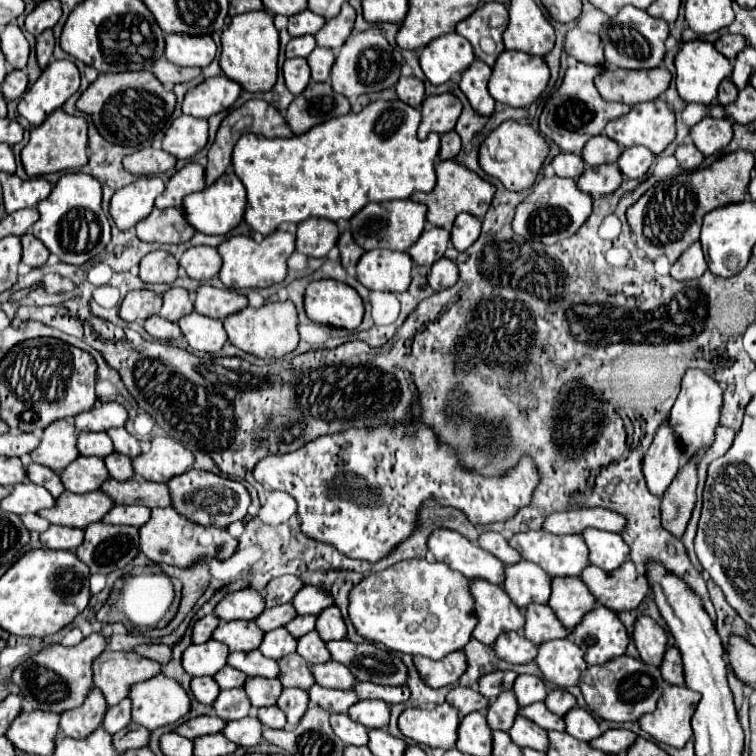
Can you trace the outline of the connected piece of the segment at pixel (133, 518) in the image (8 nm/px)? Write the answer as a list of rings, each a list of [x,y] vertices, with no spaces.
[[[115,505],[101,521],[111,523],[111,525],[141,527],[149,519],[149,513],[151,513],[151,509],[139,507],[139,505]]]

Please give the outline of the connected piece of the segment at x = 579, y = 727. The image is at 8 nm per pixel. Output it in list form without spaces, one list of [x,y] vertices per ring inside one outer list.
[[[573,707],[571,711],[565,713],[565,731],[569,735],[573,735],[575,739],[583,739],[583,741],[589,741],[597,735],[601,735],[601,729],[595,721],[595,717],[585,711],[585,709],[579,709],[579,707]]]

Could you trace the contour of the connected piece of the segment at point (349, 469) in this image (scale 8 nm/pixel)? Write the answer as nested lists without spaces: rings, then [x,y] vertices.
[[[395,425],[395,427],[379,427],[375,431],[367,429],[351,429],[345,433],[319,437],[295,453],[269,455],[261,459],[253,471],[253,477],[267,489],[279,489],[289,493],[299,505],[301,531],[319,539],[323,543],[331,543],[339,549],[339,553],[365,559],[379,561],[391,547],[407,539],[415,527],[417,509],[425,499],[433,499],[439,505],[451,505],[461,509],[469,521],[473,523],[493,523],[509,519],[517,509],[525,507],[531,501],[531,493],[539,483],[539,473],[533,465],[531,457],[523,457],[519,465],[509,471],[505,477],[483,477],[473,471],[465,471],[459,467],[455,453],[447,445],[439,445],[433,431],[423,425]]]

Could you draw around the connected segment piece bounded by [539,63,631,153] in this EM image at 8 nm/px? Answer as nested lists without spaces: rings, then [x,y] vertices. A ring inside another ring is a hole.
[[[573,63],[565,77],[563,77],[563,83],[561,87],[549,97],[543,113],[541,113],[541,119],[539,119],[539,129],[541,133],[555,141],[561,151],[569,151],[569,153],[581,153],[585,143],[603,133],[605,125],[621,115],[627,115],[629,113],[629,105],[625,103],[609,103],[605,101],[597,87],[595,87],[595,77],[603,73],[603,67],[599,65],[585,65],[585,63]]]

